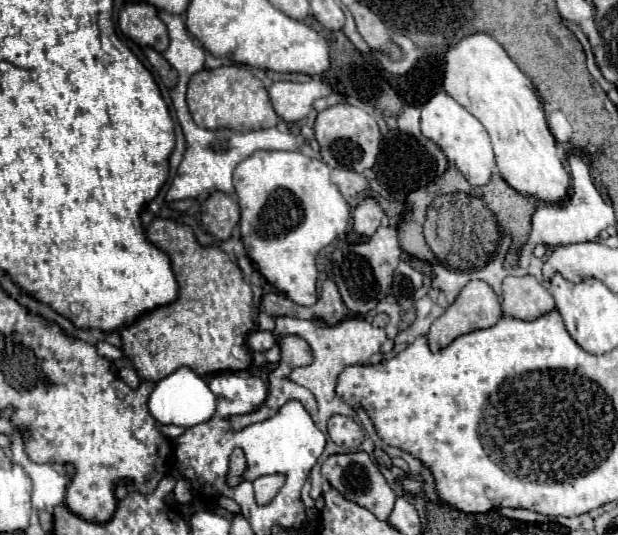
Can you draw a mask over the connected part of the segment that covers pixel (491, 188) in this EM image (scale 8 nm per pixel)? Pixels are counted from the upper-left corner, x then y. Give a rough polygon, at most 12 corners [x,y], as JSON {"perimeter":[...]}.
{"perimeter":[[498,173],[484,187],[462,183],[484,199],[512,237],[504,267],[518,263],[540,201],[520,195]]}

